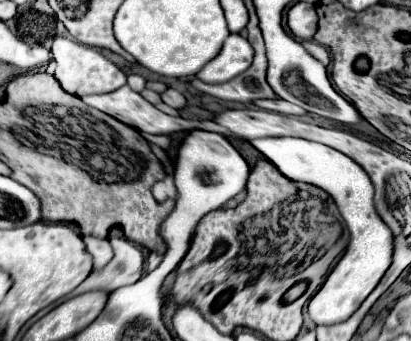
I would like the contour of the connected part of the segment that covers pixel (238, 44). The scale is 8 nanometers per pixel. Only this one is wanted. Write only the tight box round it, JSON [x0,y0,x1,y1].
[197,34,253,82]

